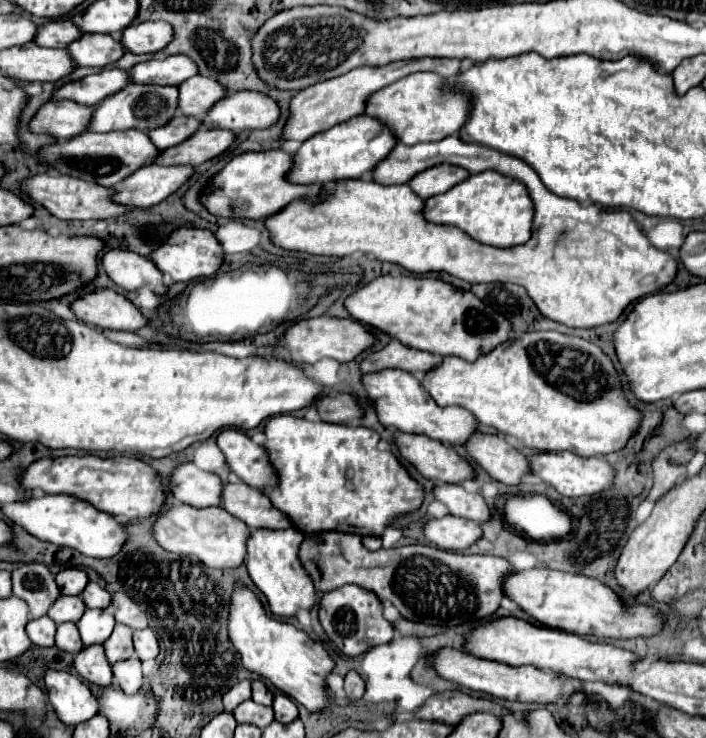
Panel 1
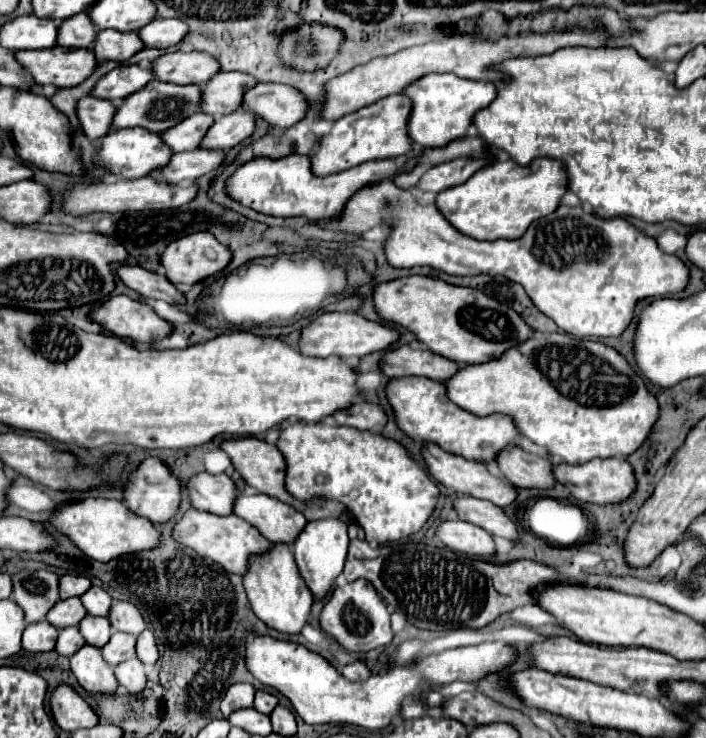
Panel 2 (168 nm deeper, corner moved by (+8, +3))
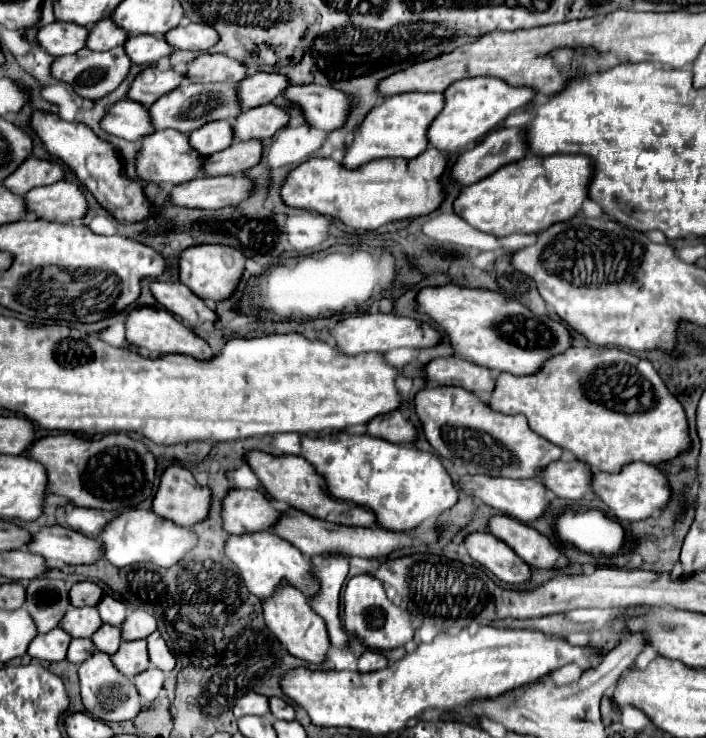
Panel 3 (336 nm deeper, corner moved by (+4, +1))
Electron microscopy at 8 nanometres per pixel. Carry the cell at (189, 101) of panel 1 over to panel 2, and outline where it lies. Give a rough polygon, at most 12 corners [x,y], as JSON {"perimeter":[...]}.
{"perimeter":[[220,72],[202,88],[200,110],[226,116],[258,82]]}

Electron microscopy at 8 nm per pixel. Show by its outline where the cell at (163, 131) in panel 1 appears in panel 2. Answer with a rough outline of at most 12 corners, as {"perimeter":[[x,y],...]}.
{"perimeter":[[198,112],[162,138],[174,152],[196,150],[214,124]]}

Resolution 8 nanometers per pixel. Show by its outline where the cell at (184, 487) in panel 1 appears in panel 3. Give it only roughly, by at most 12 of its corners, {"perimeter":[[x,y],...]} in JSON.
{"perimeter":[[232,488],[222,500],[230,534],[270,530],[278,510],[260,490]]}

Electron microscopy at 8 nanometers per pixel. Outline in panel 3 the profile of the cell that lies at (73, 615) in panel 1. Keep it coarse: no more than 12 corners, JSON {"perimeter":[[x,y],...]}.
{"perimeter":[[90,606],[70,608],[60,624],[72,638],[90,638],[102,620]]}

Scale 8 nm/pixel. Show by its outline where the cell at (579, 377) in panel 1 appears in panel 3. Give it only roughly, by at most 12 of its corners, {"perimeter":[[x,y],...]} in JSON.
{"perimeter":[[570,346],[486,404],[594,472],[690,448],[648,360]]}

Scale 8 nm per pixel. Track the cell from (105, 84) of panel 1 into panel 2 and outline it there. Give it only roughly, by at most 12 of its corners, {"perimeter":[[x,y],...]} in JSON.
{"perimeter":[[114,68],[92,94],[120,102],[154,80],[152,68]]}

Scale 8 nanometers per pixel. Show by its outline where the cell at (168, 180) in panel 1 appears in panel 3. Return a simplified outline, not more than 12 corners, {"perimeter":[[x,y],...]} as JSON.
{"perimeter":[[260,140],[238,142],[204,158],[206,176],[242,174],[262,156]]}

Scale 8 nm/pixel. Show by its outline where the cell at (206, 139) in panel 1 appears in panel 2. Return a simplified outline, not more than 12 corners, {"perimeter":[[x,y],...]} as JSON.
{"perimeter":[[246,110],[222,116],[208,130],[202,148],[230,150],[256,130]]}

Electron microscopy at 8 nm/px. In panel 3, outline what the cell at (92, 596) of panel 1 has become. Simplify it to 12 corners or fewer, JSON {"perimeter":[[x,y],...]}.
{"perimeter":[[108,594],[98,602],[102,622],[120,626],[126,604]]}

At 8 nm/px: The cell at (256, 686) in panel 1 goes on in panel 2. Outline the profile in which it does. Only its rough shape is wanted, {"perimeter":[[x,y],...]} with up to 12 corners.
{"perimeter":[[256,690],[254,708],[270,714],[278,706],[278,698],[264,690]]}

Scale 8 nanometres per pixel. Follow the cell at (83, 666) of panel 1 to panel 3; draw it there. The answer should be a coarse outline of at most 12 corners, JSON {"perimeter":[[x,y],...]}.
{"perimeter":[[96,650],[78,664],[84,708],[102,722],[138,716],[132,680]]}

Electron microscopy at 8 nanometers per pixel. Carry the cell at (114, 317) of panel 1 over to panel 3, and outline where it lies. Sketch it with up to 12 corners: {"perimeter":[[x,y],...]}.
{"perimeter":[[168,310],[126,314],[126,340],[156,354],[212,356]]}

